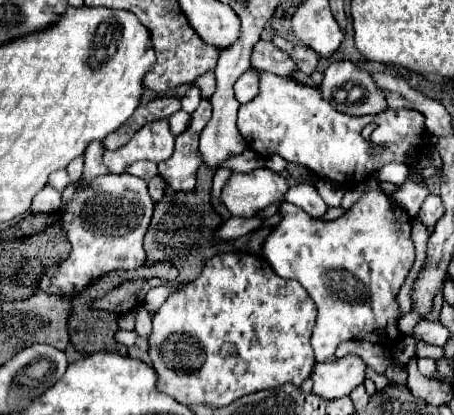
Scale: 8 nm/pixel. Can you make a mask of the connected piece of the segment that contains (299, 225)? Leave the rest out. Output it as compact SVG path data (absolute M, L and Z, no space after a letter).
M371 189L361 199L353 203L339 219L335 221L319 221L303 213L299 207L291 203L283 203L281 223L273 229L263 245L263 257L271 263L273 271L283 279L299 281L311 299L315 301L319 315L311 335L311 345L315 349L317 361L327 361L335 355L335 349L341 341L363 339L371 343L379 343L385 349L391 349L399 341L399 303L397 293L407 277L407 271L415 261L415 247L411 241L411 217L383 191Z

